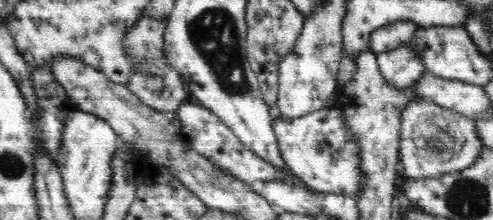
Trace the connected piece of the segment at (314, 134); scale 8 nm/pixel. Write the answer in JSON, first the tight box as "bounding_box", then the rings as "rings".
{"bounding_box":[273,107,364,195],"rings":[[[327,107],[295,119],[279,116],[273,120],[273,131],[285,164],[307,187],[320,193],[358,195],[364,180],[358,169],[359,144],[346,127],[340,109]]]}

